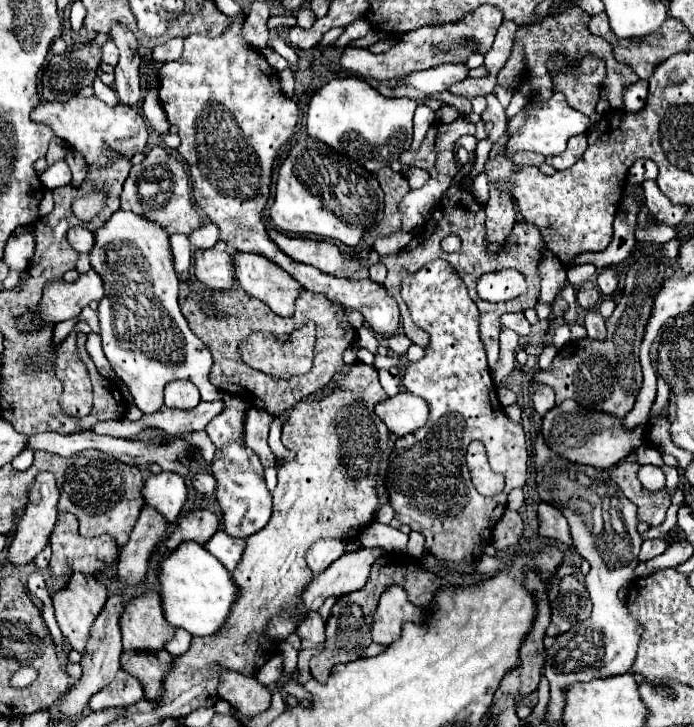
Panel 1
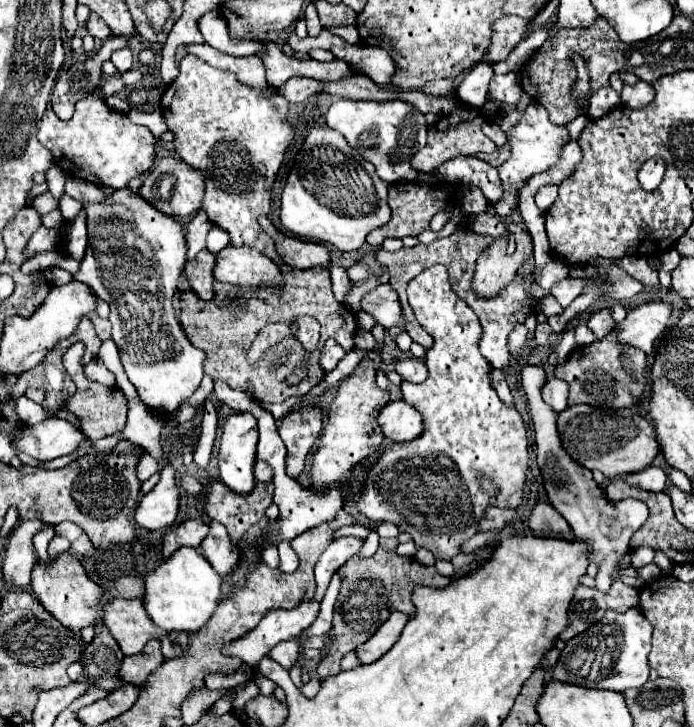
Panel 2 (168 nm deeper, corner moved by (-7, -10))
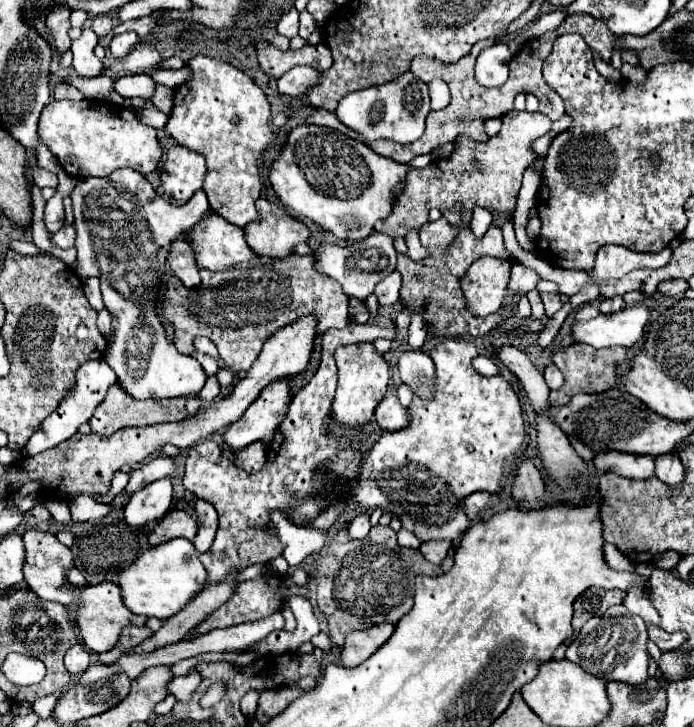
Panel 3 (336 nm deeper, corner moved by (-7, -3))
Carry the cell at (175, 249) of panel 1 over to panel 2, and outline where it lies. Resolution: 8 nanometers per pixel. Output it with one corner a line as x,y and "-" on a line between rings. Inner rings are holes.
200,210
192,222
186,226
186,240
188,240
188,258
194,258
200,250
206,248
206,236
212,228
212,222
208,220
206,212

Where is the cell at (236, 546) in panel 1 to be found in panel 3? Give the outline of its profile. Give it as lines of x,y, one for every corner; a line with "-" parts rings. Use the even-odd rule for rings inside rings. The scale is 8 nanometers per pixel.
196,501
196,519
198,519
198,535
194,539
194,547
198,553
210,551
216,531
218,531
218,513
208,501

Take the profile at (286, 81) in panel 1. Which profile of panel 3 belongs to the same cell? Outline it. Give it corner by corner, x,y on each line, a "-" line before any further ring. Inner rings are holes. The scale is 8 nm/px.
294,67
278,79
276,87
278,87
278,93
300,99
312,85
318,83
318,79
320,79
320,71
312,67

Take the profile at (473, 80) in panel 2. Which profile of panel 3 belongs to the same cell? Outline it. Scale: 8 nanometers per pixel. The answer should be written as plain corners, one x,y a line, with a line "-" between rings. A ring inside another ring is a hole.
504,43
486,47
476,59
476,81
484,87
500,87
508,79
510,51

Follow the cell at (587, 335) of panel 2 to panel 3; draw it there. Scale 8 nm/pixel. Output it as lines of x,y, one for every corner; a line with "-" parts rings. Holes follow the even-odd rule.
646,303
626,307
618,313
610,315
598,315
590,321
574,323
572,325
572,337
576,343
586,343
596,349
602,347
634,347
644,333
644,327
650,321
652,307

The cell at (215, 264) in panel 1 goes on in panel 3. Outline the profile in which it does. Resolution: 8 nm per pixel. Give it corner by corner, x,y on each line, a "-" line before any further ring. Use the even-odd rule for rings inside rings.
178,239
172,243
172,251
168,257
168,265
174,275
184,283
184,287
198,287
200,285
200,267
196,265
194,249
188,239

